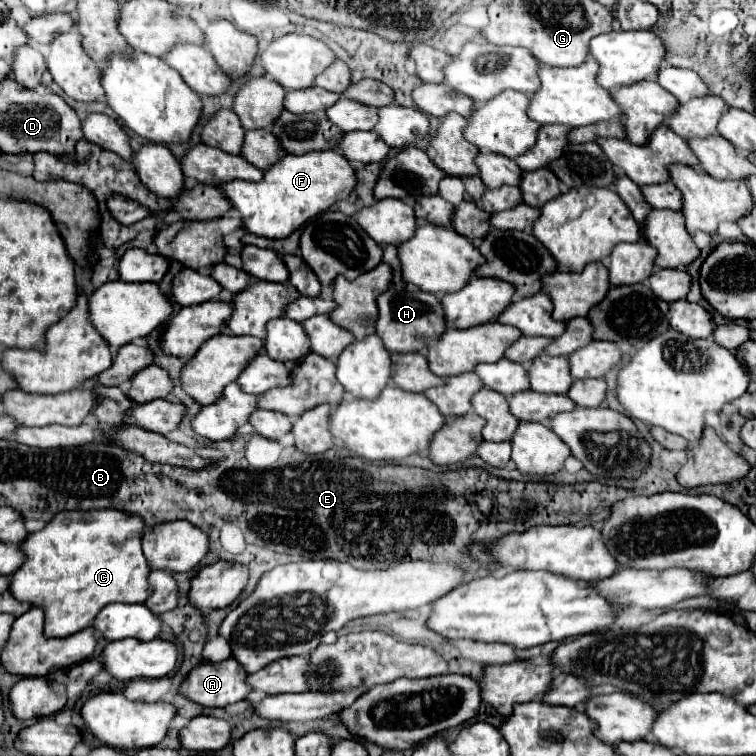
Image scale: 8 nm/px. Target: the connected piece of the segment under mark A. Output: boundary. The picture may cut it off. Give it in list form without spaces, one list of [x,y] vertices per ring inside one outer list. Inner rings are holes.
[[[234,658],[212,664],[202,662],[182,680],[178,694],[200,706],[228,706],[246,698],[252,688],[246,686],[246,672]]]

